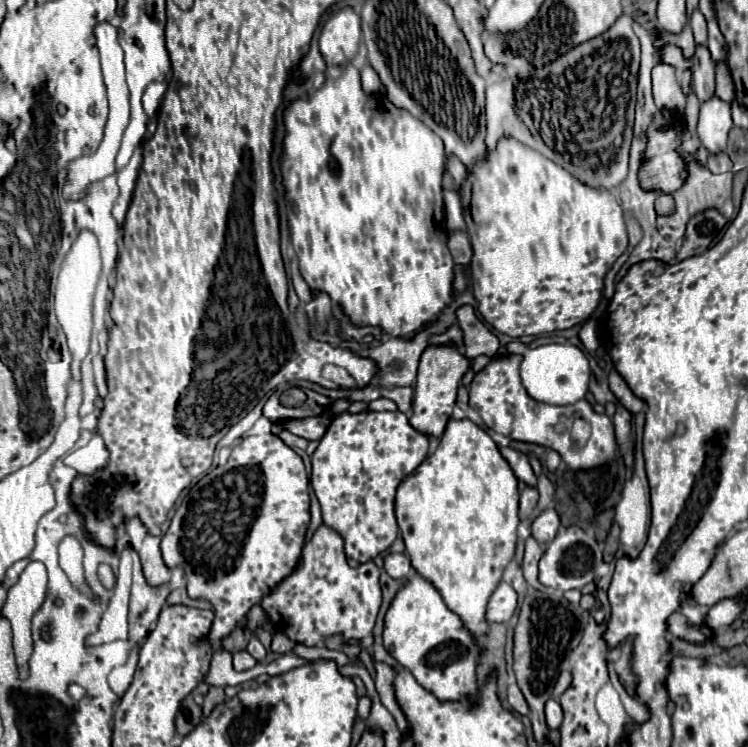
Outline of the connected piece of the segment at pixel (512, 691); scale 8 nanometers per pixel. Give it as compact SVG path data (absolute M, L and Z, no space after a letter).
M512 683L512 685L508 687L508 703L510 703L510 707L512 707L516 713L528 715L528 703L524 701L524 695L522 695L522 691L518 689L516 683Z

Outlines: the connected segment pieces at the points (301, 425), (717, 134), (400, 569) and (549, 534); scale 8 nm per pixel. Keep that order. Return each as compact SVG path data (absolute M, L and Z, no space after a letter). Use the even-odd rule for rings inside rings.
M308 417L300 421L284 421L284 425L274 425L272 433L280 433L282 429L288 429L290 433L304 437L308 441L320 441L330 427L330 417Z
M712 97L700 105L700 119L698 119L698 139L708 149L708 153L716 155L726 149L728 133L732 129L732 117L730 117L730 105L720 101L718 97Z
M392 553L392 555L388 555L384 559L384 569L394 579L406 579L412 573L412 563L410 563L410 559L406 555Z
M546 509L546 511L542 511L542 513L534 519L534 523L532 523L532 537L534 537L538 543L546 545L546 543L550 543L550 541L556 537L558 527L560 527L560 517L558 517L558 513L556 513L554 509Z

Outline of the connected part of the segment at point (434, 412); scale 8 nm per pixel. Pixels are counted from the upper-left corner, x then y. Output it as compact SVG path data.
M428 347L422 353L420 367L418 367L418 381L412 399L412 417L408 419L416 431L428 435L430 439L438 439L444 433L444 427L452 417L452 409L456 403L458 381L462 379L468 367L470 361L464 355L460 355L454 347Z

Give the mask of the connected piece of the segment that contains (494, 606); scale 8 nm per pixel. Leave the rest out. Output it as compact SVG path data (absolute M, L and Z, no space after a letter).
M500 583L496 591L492 593L488 601L488 611L486 611L486 621L488 623L506 623L514 615L518 605L516 591L508 583Z

